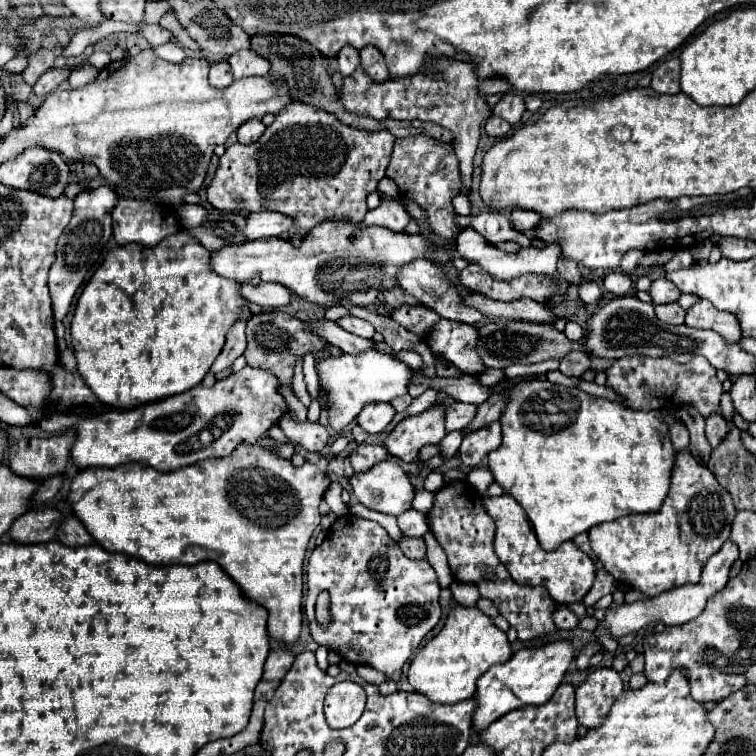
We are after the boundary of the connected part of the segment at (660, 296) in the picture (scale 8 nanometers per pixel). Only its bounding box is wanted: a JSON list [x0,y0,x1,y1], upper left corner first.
[648,277,682,305]

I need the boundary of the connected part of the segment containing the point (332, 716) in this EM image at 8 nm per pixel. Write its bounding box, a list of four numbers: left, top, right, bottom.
[324,681,366,729]

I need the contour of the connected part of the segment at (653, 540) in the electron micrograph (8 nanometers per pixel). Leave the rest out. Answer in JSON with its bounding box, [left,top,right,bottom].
[588,449,736,597]

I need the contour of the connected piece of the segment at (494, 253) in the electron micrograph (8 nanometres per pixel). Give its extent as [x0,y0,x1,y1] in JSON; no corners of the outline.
[454,229,560,279]

